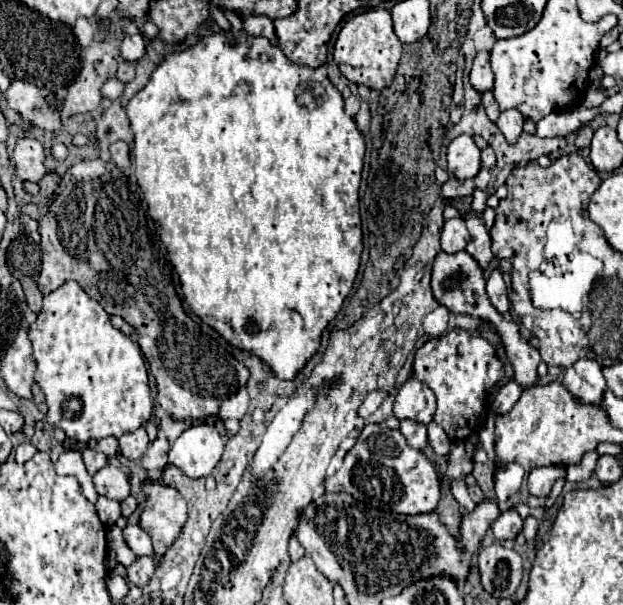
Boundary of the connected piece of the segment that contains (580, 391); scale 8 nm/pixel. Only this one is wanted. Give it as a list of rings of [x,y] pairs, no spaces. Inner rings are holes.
[[[578,360],[564,372],[564,386],[580,404],[600,404],[606,380],[596,360]]]

